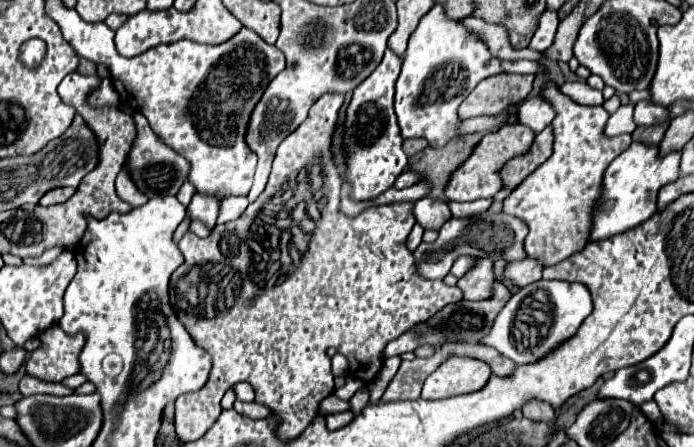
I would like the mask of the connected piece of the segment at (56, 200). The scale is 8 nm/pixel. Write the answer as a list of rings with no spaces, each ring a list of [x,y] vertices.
[[[54,188],[54,190],[50,190],[50,192],[40,200],[40,204],[42,204],[42,206],[62,204],[62,202],[66,202],[72,194],[74,194],[74,190],[72,190],[72,188]]]

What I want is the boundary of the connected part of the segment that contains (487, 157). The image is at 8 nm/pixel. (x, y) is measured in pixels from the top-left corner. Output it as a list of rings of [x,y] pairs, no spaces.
[[[504,124],[498,132],[494,134],[486,134],[480,144],[474,148],[474,152],[470,154],[470,158],[452,174],[448,188],[446,188],[446,196],[454,196],[456,202],[474,202],[480,198],[492,198],[498,190],[504,188],[502,178],[500,178],[500,170],[502,166],[516,158],[522,156],[530,150],[532,142],[534,142],[534,132],[530,128],[526,128],[524,124],[516,124],[516,126],[508,126]]]

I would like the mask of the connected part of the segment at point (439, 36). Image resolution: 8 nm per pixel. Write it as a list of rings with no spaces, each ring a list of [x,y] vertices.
[[[434,4],[408,40],[402,72],[395,84],[394,109],[402,138],[426,138],[432,148],[440,148],[450,140],[446,136],[470,134],[472,130],[480,128],[486,130],[488,116],[458,122],[458,106],[480,80],[500,72],[538,76],[544,74],[544,66],[532,60],[506,62],[494,58],[488,52],[486,42],[482,42],[476,34],[468,32],[458,20],[452,20],[442,4]]]

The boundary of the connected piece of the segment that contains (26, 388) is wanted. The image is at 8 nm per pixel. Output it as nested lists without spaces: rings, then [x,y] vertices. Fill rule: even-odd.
[[[24,376],[18,385],[20,394],[22,396],[34,396],[34,394],[56,394],[56,396],[68,396],[74,390],[66,388],[64,384],[54,384],[54,382],[44,382],[40,378],[34,376]]]

